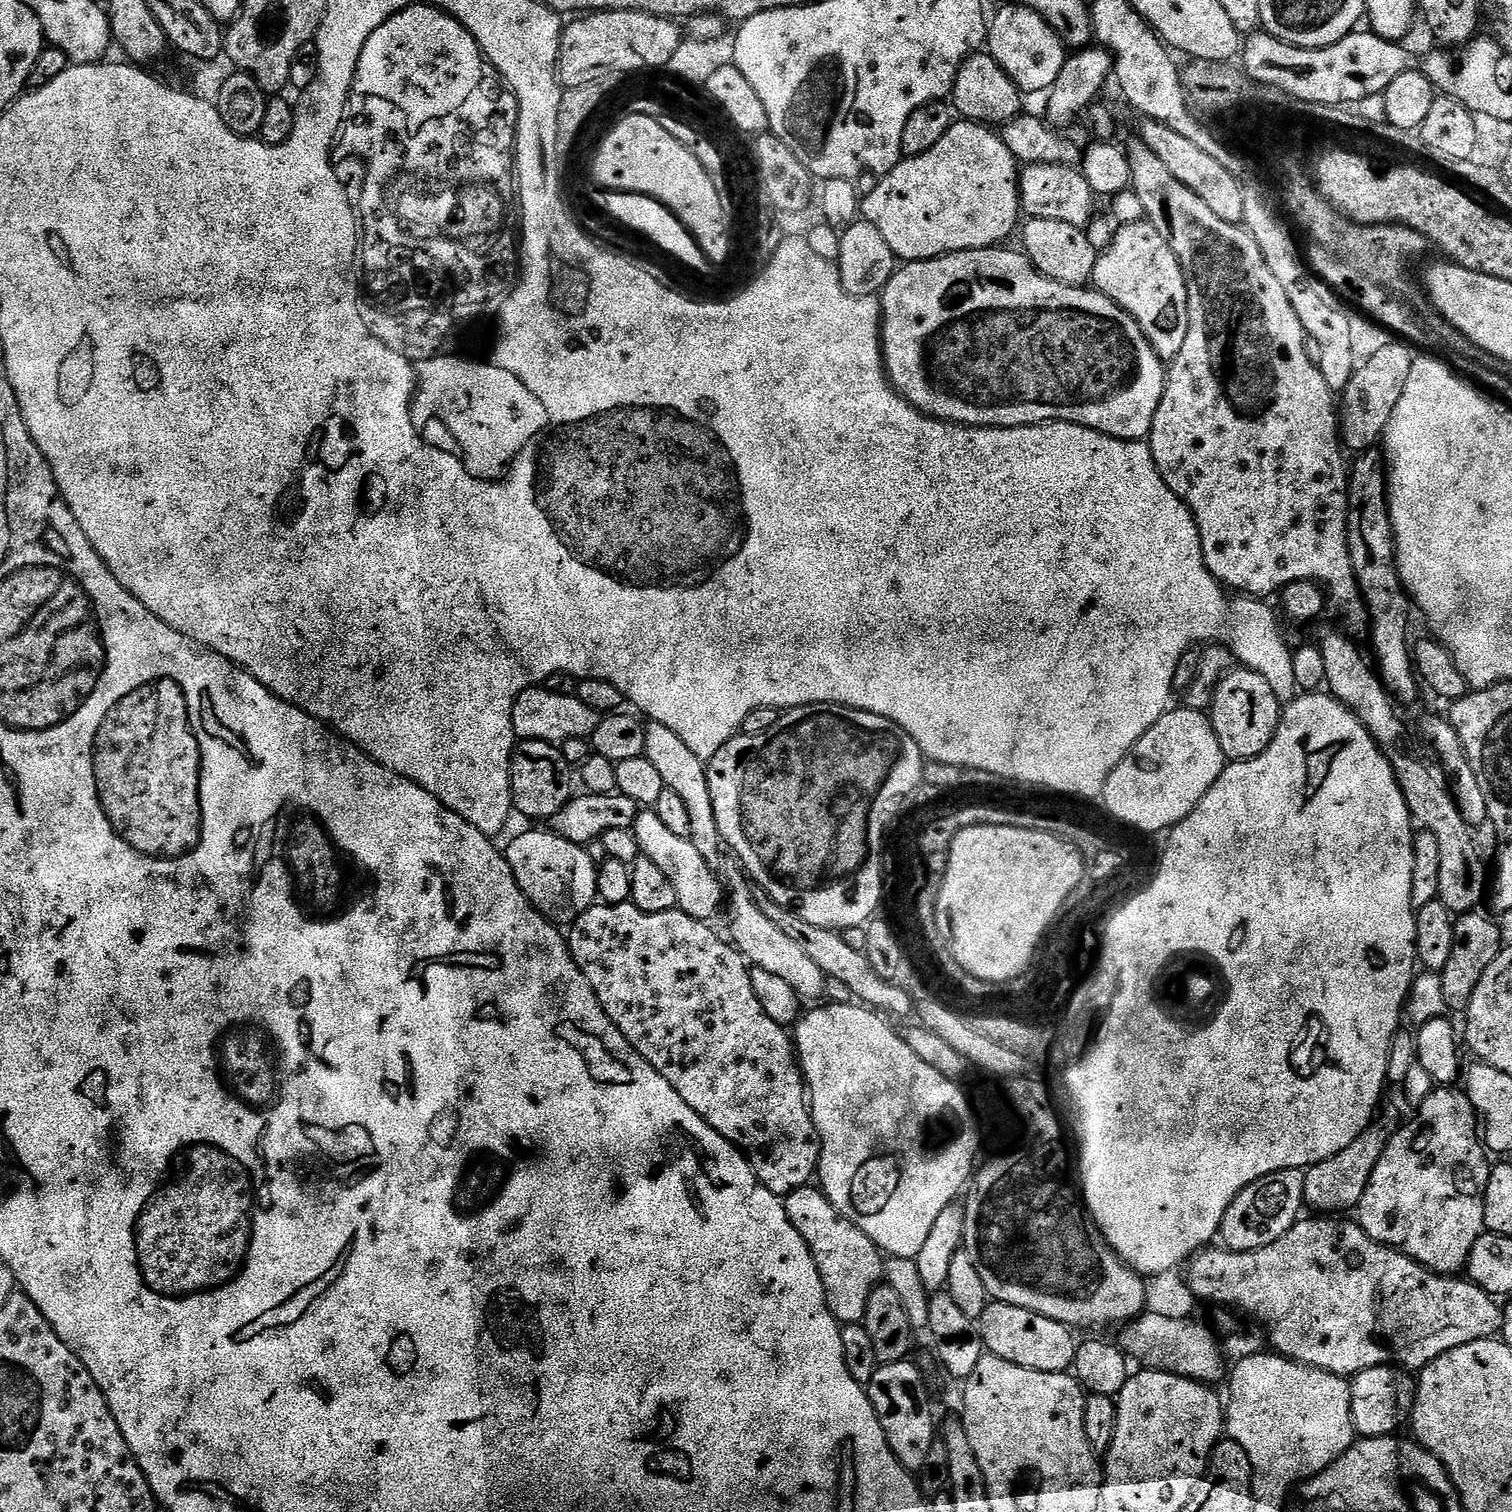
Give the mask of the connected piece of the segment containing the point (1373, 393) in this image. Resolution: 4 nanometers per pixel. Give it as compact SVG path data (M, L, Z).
M1393 342L1381 348L1370 359L1363 361L1353 372L1350 382L1341 393L1338 406L1341 441L1354 454L1371 451L1379 443L1394 407L1402 396L1414 354L1400 343L1402 342Z

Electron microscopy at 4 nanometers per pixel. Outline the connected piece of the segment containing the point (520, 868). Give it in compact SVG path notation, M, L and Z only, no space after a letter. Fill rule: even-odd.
M551 830L545 832L524 832L516 836L506 847L508 865L526 898L539 912L557 926L571 926L581 914L597 903L596 870L597 861L592 861L589 849L583 844L575 844Z

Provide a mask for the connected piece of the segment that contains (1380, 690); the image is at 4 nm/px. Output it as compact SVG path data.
M1332 632L1318 644L1325 662L1324 684L1327 691L1337 700L1341 700L1366 726L1366 730L1370 730L1370 734L1384 751L1384 757L1392 763L1396 781L1406 798L1406 806L1410 810L1415 827L1429 832L1438 842L1437 894L1442 906L1446 906L1454 914L1471 913L1480 908L1480 899L1483 896L1485 899L1486 889L1490 884L1489 873L1488 876L1484 873L1484 864L1476 853L1476 840L1472 837L1473 825L1467 824L1462 818L1445 781L1439 775L1436 777L1416 757L1415 750L1408 745L1408 740L1404 737L1404 724L1396 713L1397 705L1393 697L1384 688L1373 665L1368 665L1355 644L1347 640L1350 639L1347 635L1344 636Z

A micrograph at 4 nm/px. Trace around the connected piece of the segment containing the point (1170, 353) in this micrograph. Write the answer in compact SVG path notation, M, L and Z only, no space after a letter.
M1147 219L1115 229L1110 246L1096 258L1091 283L1097 292L1110 298L1138 322L1142 334L1154 346L1160 359L1170 362L1182 350L1188 329L1188 291L1186 278L1165 233Z

